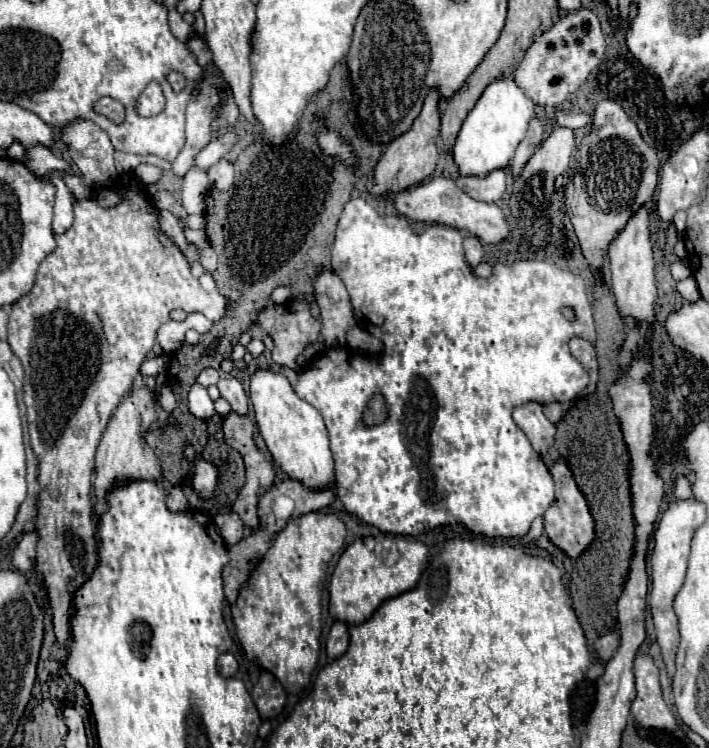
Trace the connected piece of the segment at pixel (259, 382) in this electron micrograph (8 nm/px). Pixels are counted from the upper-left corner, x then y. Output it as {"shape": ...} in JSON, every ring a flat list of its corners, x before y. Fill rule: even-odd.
{"shape":[[256,370,256,374,252,374,250,400,254,404,258,430,274,458,274,464,292,480,306,484,306,488,336,488,334,458,322,414,312,404,298,398,282,374,270,370]]}

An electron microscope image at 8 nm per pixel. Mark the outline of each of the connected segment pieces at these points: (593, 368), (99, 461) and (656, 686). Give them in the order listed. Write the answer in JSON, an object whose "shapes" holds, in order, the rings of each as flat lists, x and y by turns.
{"shapes":[[[574,336,570,340,570,352,572,356,590,372,590,376,594,378,594,384,596,384,596,378,598,378,598,364,596,364,596,352,594,352,594,346,580,338,580,336]],[[142,386,130,392,130,396,126,396,116,412,112,414,98,452,96,452,96,480,94,480,94,488,96,488,96,514,102,514,106,510,106,502,104,502,104,494,118,482,124,480,158,480,162,476,158,458,154,454,154,450,146,444,144,440,144,432,148,430,148,424,158,420,158,402,156,402,156,394,152,388]],[[638,654,634,660,634,674,638,696,632,702,632,716,636,718,636,722,644,728,676,732,678,724,662,698,658,668,654,666,652,658]]]}

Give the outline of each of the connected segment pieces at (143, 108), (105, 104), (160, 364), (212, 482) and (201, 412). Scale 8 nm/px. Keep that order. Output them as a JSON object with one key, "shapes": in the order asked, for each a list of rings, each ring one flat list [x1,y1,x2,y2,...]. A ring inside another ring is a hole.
{"shapes":[[[154,80,150,82,144,92,140,94,138,102,136,102,136,110,140,116,156,116,158,112,164,110,164,94,162,94,162,88,160,84]],[[102,98,98,104,96,104,96,110,104,116,108,116,110,120,114,120,116,124,122,124,124,120,124,108,120,102,112,100,112,98]],[[165,354,158,355,151,359,146,359,142,363,140,372,146,376,156,376,156,374,166,374,169,367,169,357]],[[200,458,198,462,194,462,192,472,194,472,194,476,192,476,192,486,198,490,198,494,200,494,202,498,210,498,212,492,214,492,214,488,216,488,216,480,218,480,218,470,216,470,216,466]],[[194,384,188,392,188,408,196,418,210,418,214,416,214,402,210,400,206,388,202,388,200,384]]]}

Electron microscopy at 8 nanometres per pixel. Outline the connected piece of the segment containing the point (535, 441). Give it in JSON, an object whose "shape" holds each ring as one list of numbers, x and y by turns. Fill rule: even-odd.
{"shape":[[536,402,522,404,520,408,514,410,514,422,528,436,538,454,542,456,548,454,548,448,554,444,556,425,544,416,542,404]]}

